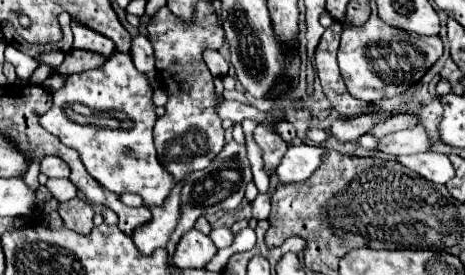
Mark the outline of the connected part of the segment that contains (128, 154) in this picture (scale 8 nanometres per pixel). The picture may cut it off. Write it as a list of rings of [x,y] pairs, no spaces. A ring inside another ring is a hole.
[[[113,53],[99,69],[67,77],[65,89],[53,93],[53,107],[39,119],[39,123],[61,143],[77,149],[85,169],[105,189],[117,195],[137,193],[145,207],[161,207],[179,181],[157,161],[153,147],[153,125],[157,117],[151,95],[153,89],[147,83],[147,77],[135,69],[131,57],[127,53]],[[75,113],[85,113],[91,119],[123,119],[123,127],[107,129],[77,123],[73,121],[77,119]]]

